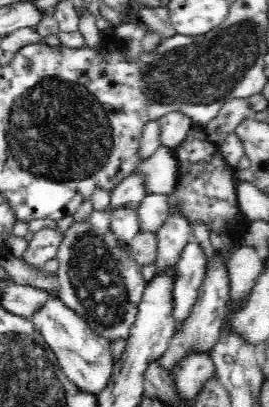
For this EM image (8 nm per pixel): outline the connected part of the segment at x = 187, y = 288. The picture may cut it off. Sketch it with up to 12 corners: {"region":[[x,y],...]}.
{"region":[[197,241],[183,248],[173,268],[176,325],[189,317],[208,271]]}

